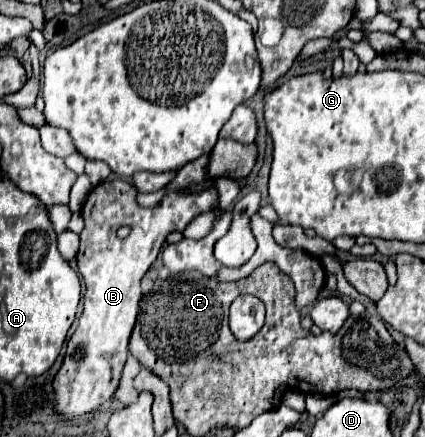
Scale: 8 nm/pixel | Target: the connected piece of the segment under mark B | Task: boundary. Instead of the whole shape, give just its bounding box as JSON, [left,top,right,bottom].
[54,155,218,421]

